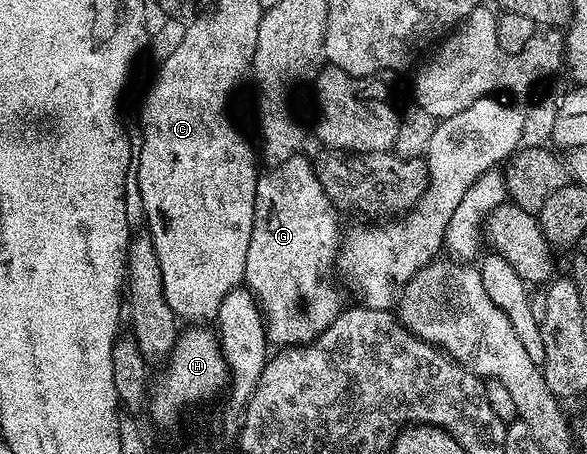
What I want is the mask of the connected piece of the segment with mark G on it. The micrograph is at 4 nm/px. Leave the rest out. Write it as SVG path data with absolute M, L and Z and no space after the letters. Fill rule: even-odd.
M295 154L288 158L282 164L275 164L266 172L263 171L258 177L258 185L256 186L256 206L254 207L254 225L252 226L252 238L248 246L248 258L246 259L246 275L244 277L245 287L249 288L254 299L257 300L259 308L262 309L262 319L266 325L266 338L271 345L277 346L279 349L305 344L311 340L315 340L324 330L328 330L328 326L332 326L332 322L337 319L339 313L343 311L344 304L338 301L338 296L334 293L334 288L325 280L325 276L332 272L336 264L336 257L340 247L340 231L338 232L338 220L334 217L336 213L335 201L328 198L328 194L324 190L324 186L320 186L318 181L318 173L315 165L310 164L302 157L302 154Z

